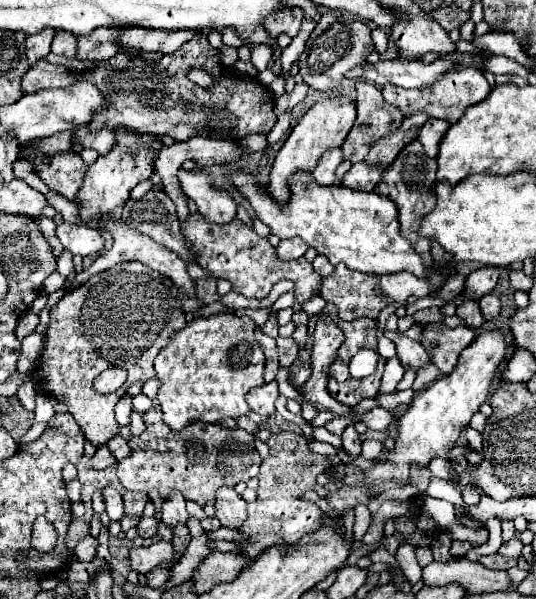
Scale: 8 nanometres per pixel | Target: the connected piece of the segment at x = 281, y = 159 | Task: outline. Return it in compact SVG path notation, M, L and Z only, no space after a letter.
M338 96L332 100L322 100L318 104L314 104L302 118L300 122L294 126L292 134L288 136L288 140L284 142L284 146L278 150L274 166L270 170L270 182L266 184L266 194L278 202L278 204L288 204L290 202L290 176L294 176L296 172L314 172L314 168L318 166L322 154L326 150L332 148L340 148L352 128L356 120L356 106L352 100Z

